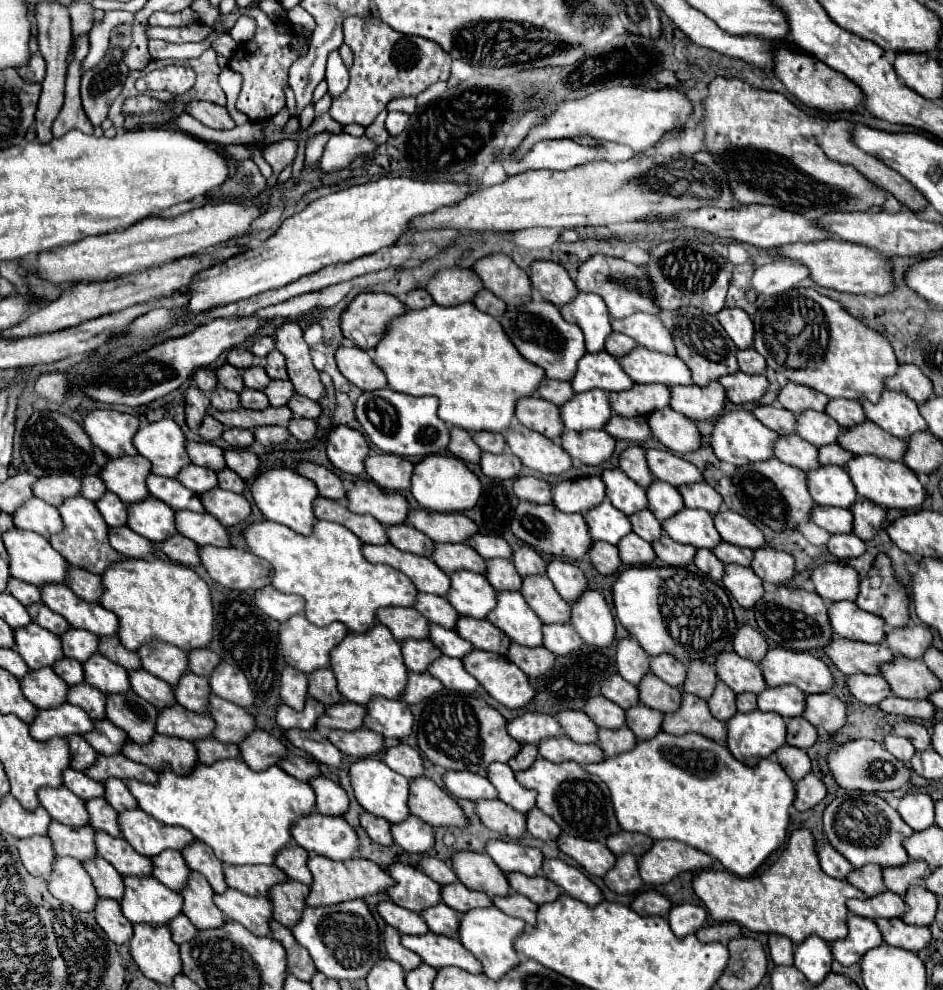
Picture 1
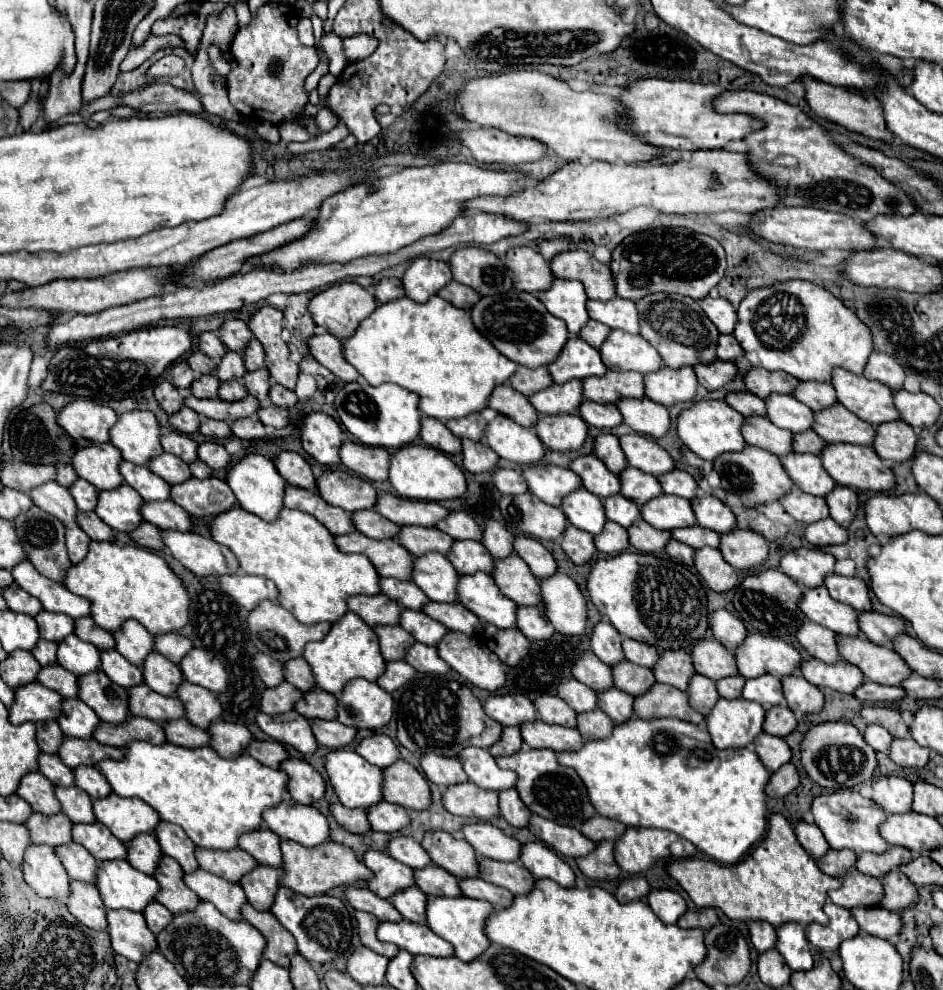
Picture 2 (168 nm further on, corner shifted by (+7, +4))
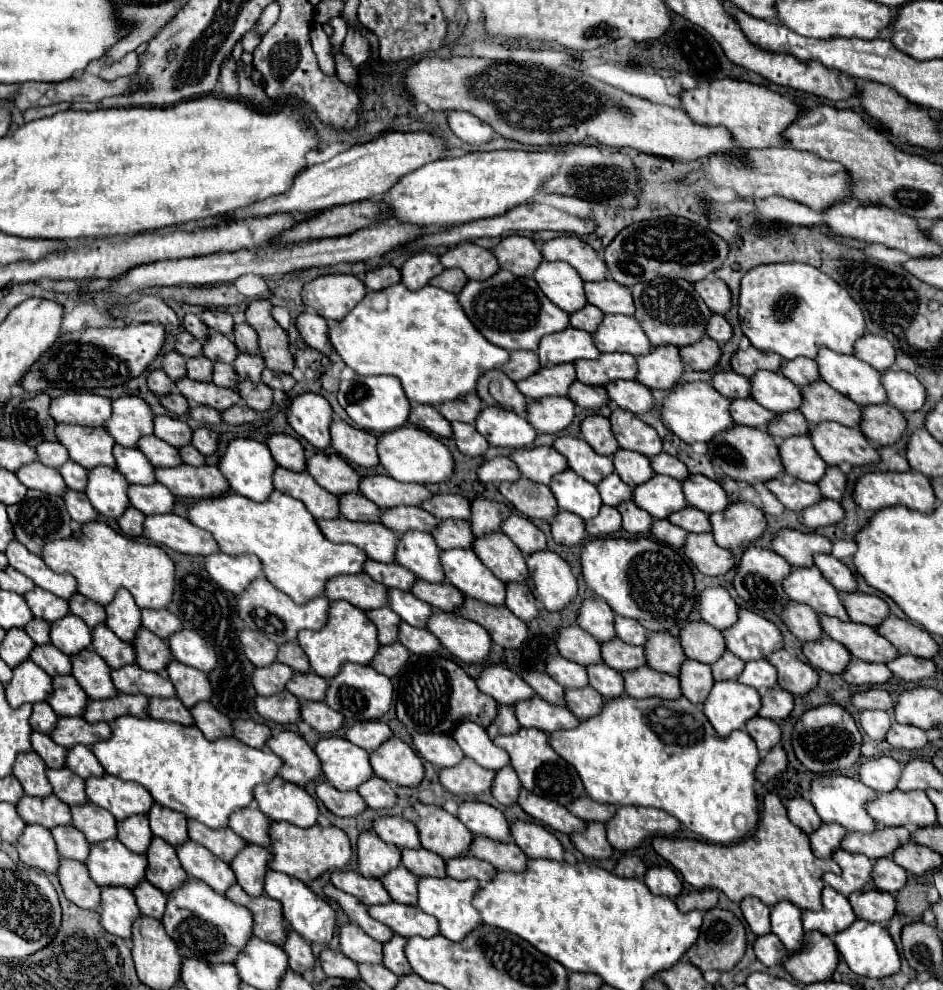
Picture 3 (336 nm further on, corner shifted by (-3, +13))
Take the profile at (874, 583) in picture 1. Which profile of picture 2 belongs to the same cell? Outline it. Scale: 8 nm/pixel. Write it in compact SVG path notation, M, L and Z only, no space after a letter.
M831 575L825 581L825 587L829 589L829 595L853 607L855 611L873 611L873 603L869 597L869 585L859 579L859 577L841 577L841 575Z

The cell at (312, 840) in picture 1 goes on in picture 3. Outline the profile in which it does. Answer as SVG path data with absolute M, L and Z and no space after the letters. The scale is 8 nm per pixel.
M275 776L267 784L257 784L253 798L259 810L271 820L285 820L289 824L309 828L317 824L317 802L301 788Z

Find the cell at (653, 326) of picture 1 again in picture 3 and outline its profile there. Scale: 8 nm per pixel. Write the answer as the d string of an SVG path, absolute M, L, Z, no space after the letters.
M605 278L599 282L585 282L583 288L585 288L587 302L597 306L603 314L633 314L633 296L629 296L629 288L617 284L615 280Z

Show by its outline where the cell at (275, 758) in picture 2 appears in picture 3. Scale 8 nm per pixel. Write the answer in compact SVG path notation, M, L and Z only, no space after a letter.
M233 720L233 736L251 748L263 748L271 730L265 724L253 720Z

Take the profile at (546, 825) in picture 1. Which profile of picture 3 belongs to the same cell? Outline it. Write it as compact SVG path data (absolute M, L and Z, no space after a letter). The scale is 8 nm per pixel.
M503 766L501 770L495 772L491 794L495 796L495 800L499 804L505 804L505 806L517 804L517 792L519 792L519 788L521 788L521 784L519 784L517 774L513 772L511 766Z

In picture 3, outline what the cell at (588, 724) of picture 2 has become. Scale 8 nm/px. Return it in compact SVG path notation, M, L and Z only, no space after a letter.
M591 686L565 688L565 708L569 708L579 720L585 720L601 710L603 698Z

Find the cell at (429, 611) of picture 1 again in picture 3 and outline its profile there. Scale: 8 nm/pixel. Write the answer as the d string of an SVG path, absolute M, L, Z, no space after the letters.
M367 560L363 564L363 572L387 588L399 588L405 592L411 588L411 584L415 580L415 576L397 562L383 564L383 562L375 562L375 560Z

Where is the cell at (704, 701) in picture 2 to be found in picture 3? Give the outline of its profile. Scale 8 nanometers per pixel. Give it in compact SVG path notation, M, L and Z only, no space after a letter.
M685 660L685 664L681 664L679 668L679 682L681 682L681 694L693 704L701 704L715 680L707 664L697 660Z

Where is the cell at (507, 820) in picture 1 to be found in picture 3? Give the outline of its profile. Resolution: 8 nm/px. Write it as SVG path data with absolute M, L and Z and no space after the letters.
M463 758L453 768L441 768L439 782L451 794L479 796L489 790L489 784L493 784L493 770L479 766L471 758Z

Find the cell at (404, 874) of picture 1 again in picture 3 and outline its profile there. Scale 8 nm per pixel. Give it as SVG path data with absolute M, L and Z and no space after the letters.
M363 832L357 840L357 866L367 878L381 878L385 872L401 866L399 848L383 842L373 832Z

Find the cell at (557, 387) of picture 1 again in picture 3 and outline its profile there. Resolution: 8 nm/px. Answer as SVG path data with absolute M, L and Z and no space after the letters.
M513 350L509 352L509 360L503 364L501 368L513 382L519 382L527 376L531 376L533 372L539 370L537 364L537 354L529 352L529 350Z

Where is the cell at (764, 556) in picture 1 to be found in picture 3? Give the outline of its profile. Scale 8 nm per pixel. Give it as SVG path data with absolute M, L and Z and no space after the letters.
M743 500L729 502L723 512L711 514L709 522L715 542L727 550L735 550L743 544L755 542L767 526L763 512L751 502Z

